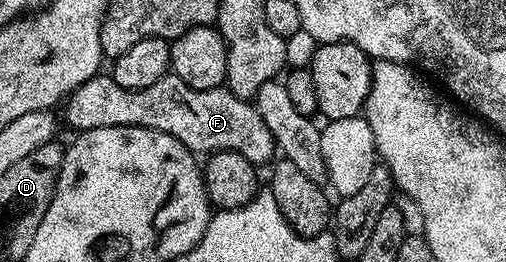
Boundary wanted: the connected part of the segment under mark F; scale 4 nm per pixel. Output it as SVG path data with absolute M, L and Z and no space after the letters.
M99 72L73 90L64 102L66 122L74 132L105 126L143 126L168 132L168 136L176 136L180 144L195 152L231 150L255 164L269 163L276 154L275 142L265 127L259 107L250 105L254 104L245 98L237 98L222 86L211 90L186 86L184 80L172 72L156 80L156 84L148 84L148 88L139 90L120 88L113 76Z

